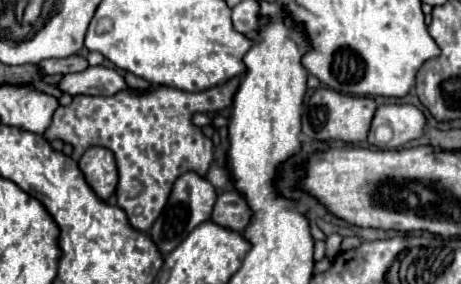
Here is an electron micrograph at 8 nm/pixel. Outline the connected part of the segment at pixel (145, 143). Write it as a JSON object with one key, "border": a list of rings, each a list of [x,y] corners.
{"border":[[[235,76],[203,92],[153,86],[151,90],[121,90],[121,94],[113,96],[75,96],[69,106],[55,110],[43,138],[47,142],[61,140],[71,144],[73,158],[79,158],[89,146],[111,150],[119,170],[117,206],[127,214],[135,230],[149,232],[169,200],[173,182],[189,170],[205,176],[213,162],[213,142],[191,122],[191,116],[195,112],[213,114],[229,108],[239,82],[241,78]]]}

